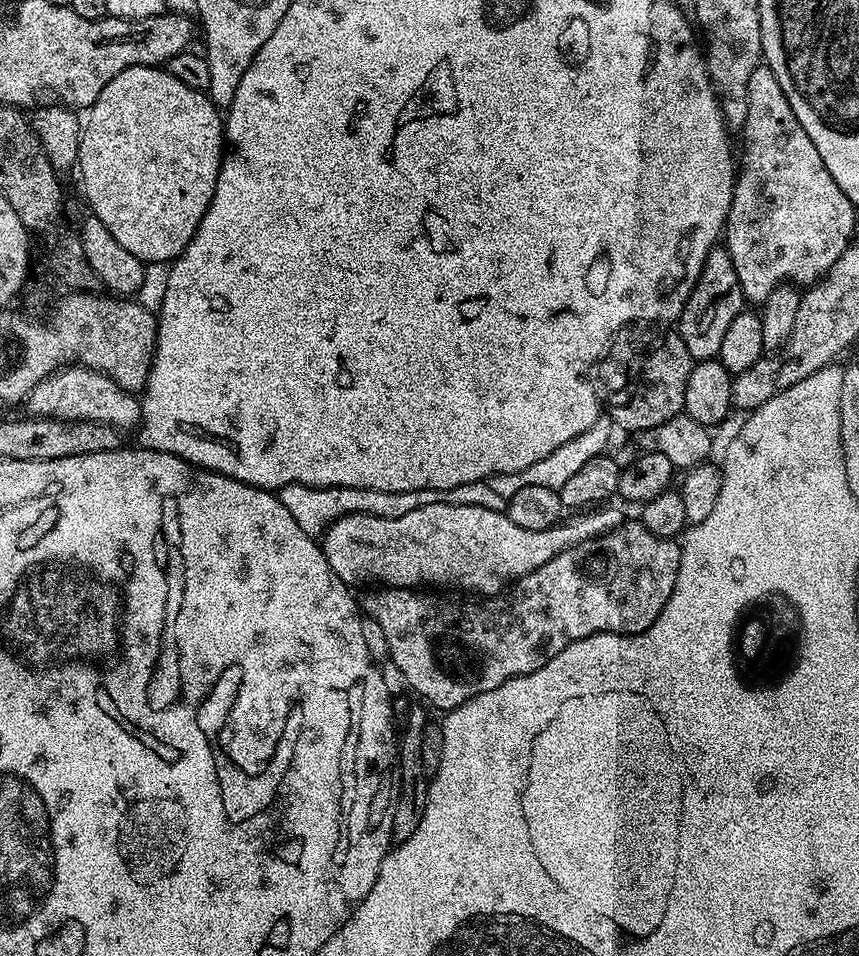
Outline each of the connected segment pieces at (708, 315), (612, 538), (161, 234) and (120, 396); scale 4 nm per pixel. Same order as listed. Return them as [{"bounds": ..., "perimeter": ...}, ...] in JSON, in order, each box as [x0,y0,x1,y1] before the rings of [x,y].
[{"bounds":[678,246,745,361],"perimeter":[[[717,246],[712,249],[702,266],[702,274],[686,302],[678,321],[678,335],[686,342],[686,350],[690,350],[693,361],[715,360],[719,357],[722,338],[730,322],[745,311],[744,291],[738,282],[738,273],[734,271],[734,262],[727,248]]]},{"bounds":[362,522,680,710],"perimeter":[[[621,522],[617,528],[602,534],[598,538],[590,538],[586,542],[578,542],[578,546],[570,546],[570,550],[562,550],[562,554],[550,558],[550,562],[546,562],[546,566],[538,566],[538,570],[521,576],[511,587],[502,592],[501,596],[489,595],[487,598],[484,598],[481,604],[468,604],[463,608],[460,604],[451,604],[450,601],[443,600],[440,597],[443,595],[440,594],[427,596],[427,591],[424,590],[384,586],[379,590],[373,591],[376,592],[373,596],[368,596],[365,600],[362,600],[362,612],[365,617],[376,620],[378,626],[382,626],[382,631],[386,634],[388,655],[394,662],[394,666],[398,666],[398,670],[402,670],[402,674],[406,674],[406,682],[409,689],[413,693],[416,691],[421,696],[417,697],[421,701],[427,702],[432,708],[434,706],[436,708],[444,708],[443,710],[451,710],[462,706],[462,702],[466,702],[478,694],[486,694],[486,690],[494,690],[494,686],[502,686],[502,682],[506,682],[510,678],[521,676],[522,674],[530,674],[534,670],[546,666],[546,662],[550,662],[550,658],[554,658],[554,654],[562,654],[562,650],[566,650],[566,646],[574,643],[576,640],[593,636],[599,632],[617,632],[623,636],[633,636],[642,630],[646,630],[652,625],[654,618],[658,618],[658,614],[662,614],[662,606],[666,606],[666,602],[674,590],[674,582],[678,578],[679,565],[680,544],[675,539],[658,537],[651,533],[641,522],[635,522],[635,524]]]},{"bounds":[78,66,226,264],"perimeter":[[[134,66],[122,70],[122,74],[118,74],[118,78],[114,78],[102,89],[91,108],[87,109],[85,116],[88,117],[83,117],[82,120],[78,169],[80,168],[80,184],[84,187],[84,200],[88,203],[87,211],[96,216],[98,222],[102,222],[102,226],[106,226],[106,230],[110,230],[112,237],[123,248],[130,250],[130,254],[134,254],[134,258],[150,264],[163,264],[175,260],[182,254],[182,250],[190,242],[190,238],[194,238],[194,234],[214,198],[214,186],[218,182],[220,161],[226,151],[221,109],[217,108],[204,92],[186,86],[186,82],[178,82],[178,78],[174,78],[174,74],[170,74],[163,67]]]},{"bounds":[27,366,141,430],"perimeter":[[[61,366],[52,375],[38,382],[27,398],[29,417],[48,417],[64,421],[92,421],[107,424],[117,430],[132,428],[141,423],[140,400],[122,390],[109,376],[83,366]]]}]

